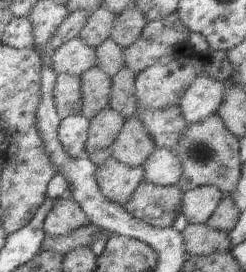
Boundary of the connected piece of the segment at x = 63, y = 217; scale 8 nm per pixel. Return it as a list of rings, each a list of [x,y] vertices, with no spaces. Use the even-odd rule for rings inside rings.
[[[69,194],[55,199],[43,222],[43,230],[49,236],[67,236],[73,230],[90,223],[84,210]]]

